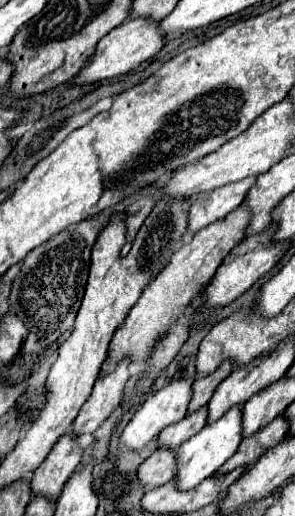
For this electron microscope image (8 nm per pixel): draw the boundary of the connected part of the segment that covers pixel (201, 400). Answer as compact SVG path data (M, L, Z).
M232 362L222 364L222 366L220 366L214 374L210 374L210 376L196 378L194 384L192 384L192 400L190 400L190 404L188 404L188 414L192 414L192 412L196 412L198 408L206 406L208 400L212 398L214 390L216 390L216 386L218 386L230 372L232 372Z

